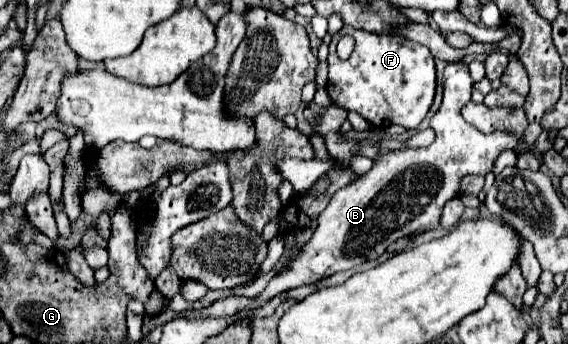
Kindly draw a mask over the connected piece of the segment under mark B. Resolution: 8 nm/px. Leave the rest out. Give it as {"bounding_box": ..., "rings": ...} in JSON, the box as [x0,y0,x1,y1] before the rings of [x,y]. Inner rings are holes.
{"bounding_box":[255,63,515,305],"rings":[[[449,63],[443,71],[443,103],[439,107],[439,111],[431,117],[429,127],[435,131],[435,141],[429,147],[419,147],[419,149],[397,149],[397,151],[389,151],[385,155],[381,155],[379,159],[375,159],[375,165],[369,173],[361,175],[359,181],[347,185],[345,189],[337,191],[333,195],[333,199],[329,201],[327,209],[319,215],[319,225],[311,237],[311,241],[305,245],[305,251],[301,251],[301,255],[295,259],[291,271],[285,271],[285,275],[273,277],[267,285],[267,289],[257,297],[255,305],[263,305],[265,301],[269,301],[271,297],[279,295],[281,291],[293,289],[293,287],[301,287],[301,285],[311,285],[317,283],[337,271],[345,271],[345,269],[355,269],[365,261],[373,261],[377,257],[381,257],[387,249],[389,243],[397,241],[399,237],[407,237],[407,235],[415,235],[415,233],[425,233],[429,229],[439,227],[439,219],[441,219],[441,211],[445,201],[457,197],[461,193],[459,189],[459,181],[463,175],[487,175],[497,159],[497,155],[505,149],[515,149],[515,139],[513,135],[505,135],[503,131],[495,131],[491,135],[485,135],[481,131],[477,131],[473,125],[465,123],[465,119],[461,117],[461,107],[465,103],[470,102],[471,93],[474,82],[469,77],[467,65],[465,63]]]}

